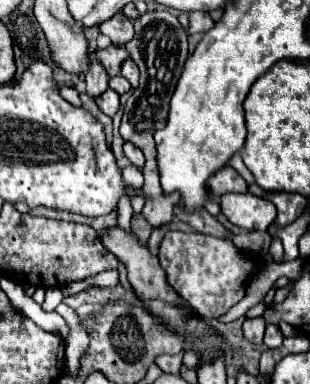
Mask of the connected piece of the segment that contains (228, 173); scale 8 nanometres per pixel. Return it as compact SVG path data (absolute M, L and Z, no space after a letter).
M223 166L219 168L209 180L207 180L207 188L211 196L223 196L227 192L247 192L247 184L245 180L231 168L231 166Z

